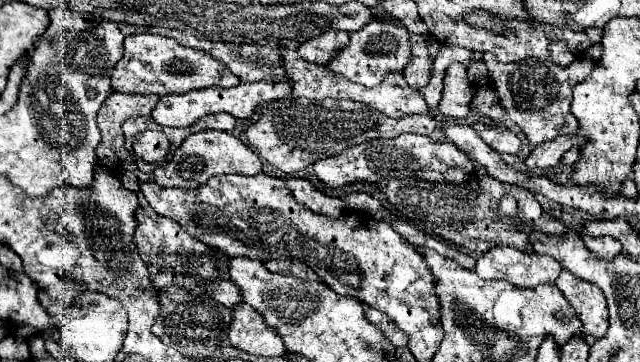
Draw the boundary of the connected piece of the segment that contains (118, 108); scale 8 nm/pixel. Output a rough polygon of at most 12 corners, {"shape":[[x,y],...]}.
{"shape":[[112,92],[100,112],[98,162],[110,172],[136,170],[122,124],[150,116],[156,94]]}

